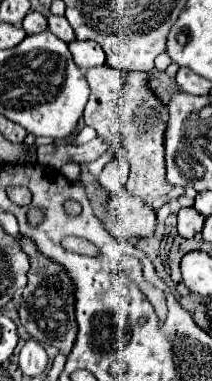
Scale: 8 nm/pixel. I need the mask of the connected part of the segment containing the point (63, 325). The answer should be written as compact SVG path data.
M19 236L21 248L29 254L31 270L29 270L29 282L23 290L23 302L19 306L19 320L25 326L25 330L41 344L55 346L61 354L69 354L71 346L77 336L77 322L75 322L75 288L73 280L69 280L69 272L65 274L61 264L55 260L49 260L47 256L41 256L37 252L37 246L33 246L31 240L25 240L25 236Z

